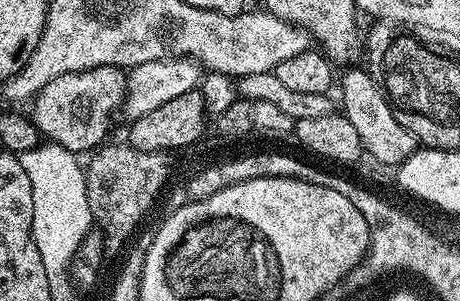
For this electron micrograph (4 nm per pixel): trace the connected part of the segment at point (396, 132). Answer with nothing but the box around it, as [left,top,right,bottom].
[342,69,416,165]

